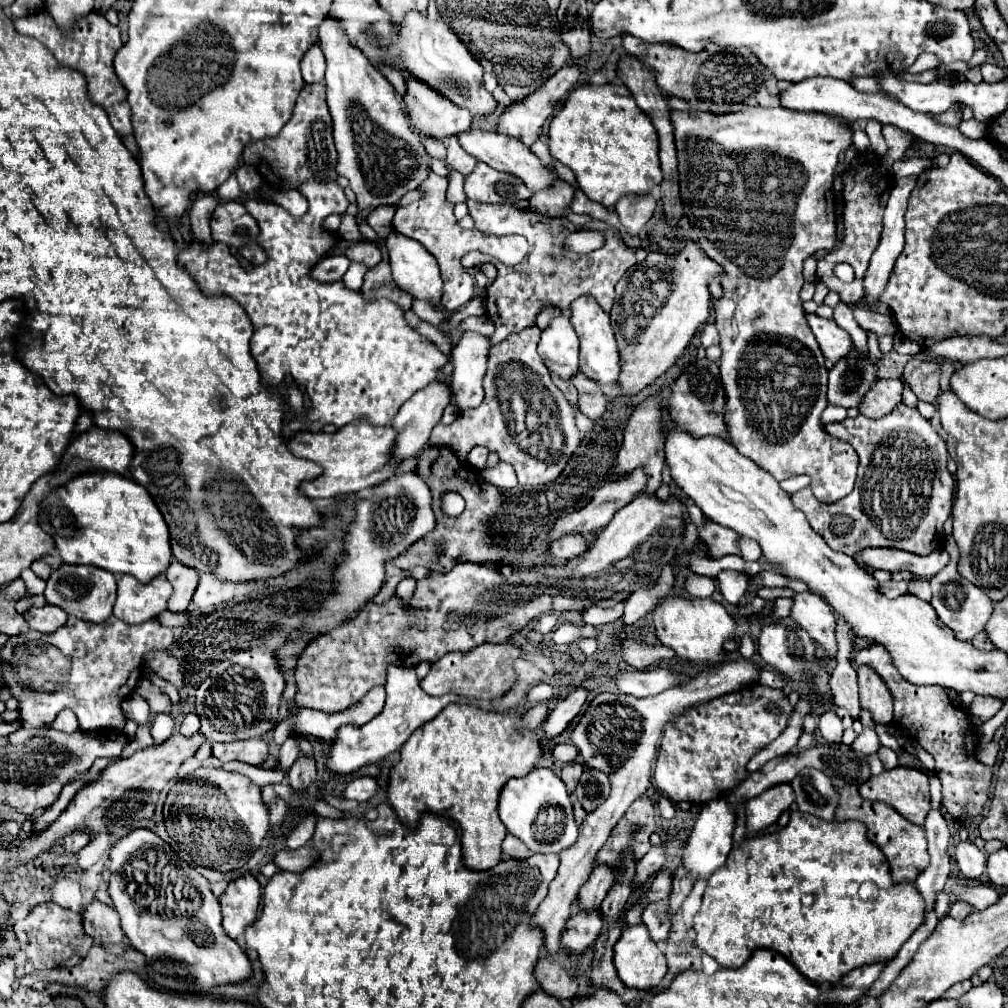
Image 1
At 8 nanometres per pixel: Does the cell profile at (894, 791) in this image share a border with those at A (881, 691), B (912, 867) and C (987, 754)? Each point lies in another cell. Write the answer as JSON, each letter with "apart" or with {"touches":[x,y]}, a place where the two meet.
{"A":"apart","B":{"touches":[890,806]},"C":"apart"}

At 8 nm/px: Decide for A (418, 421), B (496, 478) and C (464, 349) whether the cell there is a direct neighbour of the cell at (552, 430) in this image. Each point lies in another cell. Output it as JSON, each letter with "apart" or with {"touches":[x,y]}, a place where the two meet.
{"A":{"touches":[432,429]},"B":{"touches":[513,471]},"C":{"touches":[481,384]}}

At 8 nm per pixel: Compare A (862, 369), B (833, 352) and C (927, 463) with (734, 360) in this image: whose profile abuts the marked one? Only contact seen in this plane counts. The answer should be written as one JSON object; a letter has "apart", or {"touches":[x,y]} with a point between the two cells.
{"A":{"touches":[827,388]},"B":{"touches":[814,336]},"C":{"touches":[857,468]}}

